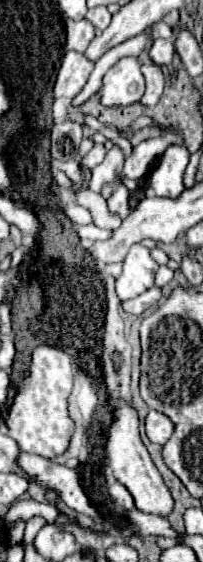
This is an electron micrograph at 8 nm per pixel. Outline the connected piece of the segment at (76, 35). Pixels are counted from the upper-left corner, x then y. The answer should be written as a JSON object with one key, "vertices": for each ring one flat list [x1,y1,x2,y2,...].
{"vertices":[[71,19,67,21,67,49,83,53,93,37,95,37,95,29,89,21,85,21,85,19,79,23,75,23]]}

